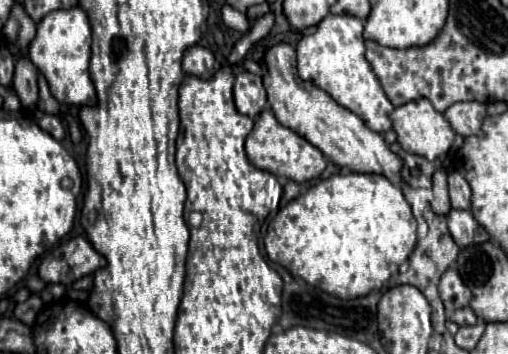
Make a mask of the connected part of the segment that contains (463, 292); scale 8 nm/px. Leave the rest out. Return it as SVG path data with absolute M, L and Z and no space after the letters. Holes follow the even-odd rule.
M449 268L441 276L439 296L443 298L443 304L445 304L445 308L447 308L449 314L453 310L457 310L457 308L469 306L469 302L471 302L471 290L467 290L467 286L463 284L463 280L459 278L457 268ZM441 290L443 290L443 294L441 294Z

